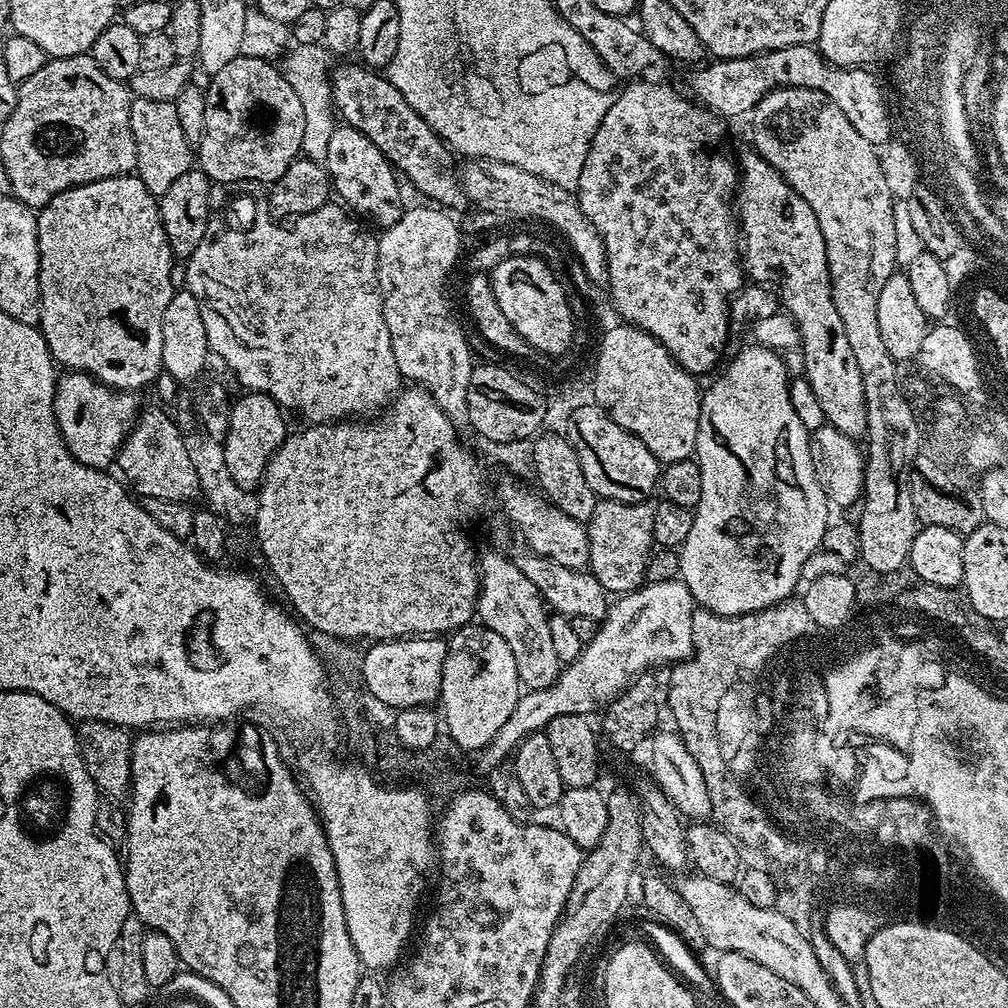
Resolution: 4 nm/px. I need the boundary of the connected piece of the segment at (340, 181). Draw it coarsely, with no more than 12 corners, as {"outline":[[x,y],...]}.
{"outline":[[333,127],[333,193],[382,230],[401,220],[397,173],[378,146]]}

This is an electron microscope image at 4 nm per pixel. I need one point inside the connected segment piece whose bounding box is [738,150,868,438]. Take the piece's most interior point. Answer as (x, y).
(782, 246)

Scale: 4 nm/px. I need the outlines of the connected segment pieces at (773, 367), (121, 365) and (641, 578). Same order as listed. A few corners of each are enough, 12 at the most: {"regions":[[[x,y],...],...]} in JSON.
{"regions":[[[779,351],[703,389],[695,603],[791,597],[830,525]],[[135,174],[39,209],[53,361],[113,390],[164,367],[174,257]],[[597,499],[588,568],[619,598],[646,583],[656,504]]]}

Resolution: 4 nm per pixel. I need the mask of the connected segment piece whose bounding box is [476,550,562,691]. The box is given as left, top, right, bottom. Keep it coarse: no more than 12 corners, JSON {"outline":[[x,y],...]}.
{"outline":[[495,550],[478,556],[477,619],[510,647],[521,687],[562,665],[538,586]]}

